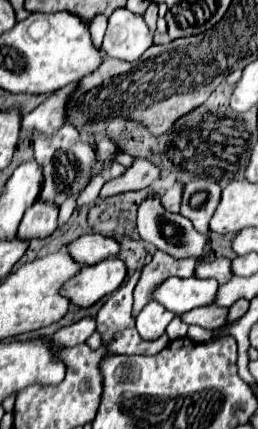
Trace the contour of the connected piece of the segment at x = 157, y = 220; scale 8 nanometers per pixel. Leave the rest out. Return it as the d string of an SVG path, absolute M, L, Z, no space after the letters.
M151 193L145 197L145 201L139 205L139 211L137 211L137 229L139 229L139 235L155 245L157 249L173 255L173 257L197 257L201 259L203 255L203 245L207 241L207 237L203 237L201 233L197 233L193 229L193 223L187 219L187 217L181 217L181 213L169 213L163 205L161 205L161 195L159 193Z

